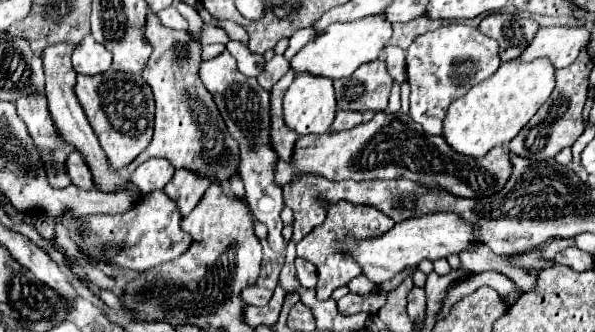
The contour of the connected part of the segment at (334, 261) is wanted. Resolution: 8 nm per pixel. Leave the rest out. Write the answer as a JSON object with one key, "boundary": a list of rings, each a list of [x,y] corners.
{"boundary":[[[339,201],[339,205],[331,205],[331,209],[327,211],[327,219],[323,225],[315,227],[309,235],[305,235],[299,243],[297,243],[297,257],[303,257],[307,261],[311,261],[317,267],[317,285],[315,285],[315,295],[319,301],[329,299],[329,295],[341,287],[347,285],[353,277],[361,275],[361,267],[359,263],[349,257],[349,253],[343,249],[343,241],[347,237],[355,237],[359,241],[371,239],[371,237],[379,237],[383,233],[387,233],[391,229],[389,225],[389,217],[385,217],[383,213],[379,213],[377,209],[371,209],[367,205],[351,205],[345,201]]]}

